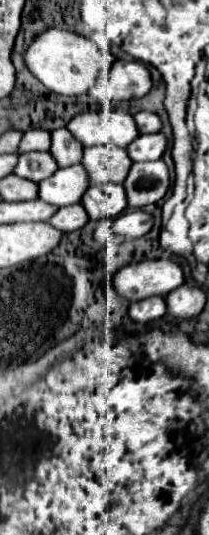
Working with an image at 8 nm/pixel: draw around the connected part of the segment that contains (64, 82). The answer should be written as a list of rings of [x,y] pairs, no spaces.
[[[51,28],[43,34],[39,34],[29,50],[25,52],[25,64],[27,68],[53,92],[63,94],[63,96],[77,96],[85,94],[91,86],[95,86],[101,68],[105,60],[105,72],[109,72],[111,64],[115,62],[115,56],[107,50],[105,56],[101,50],[95,50],[95,42],[87,40],[81,34],[69,32],[69,30],[57,30]]]

